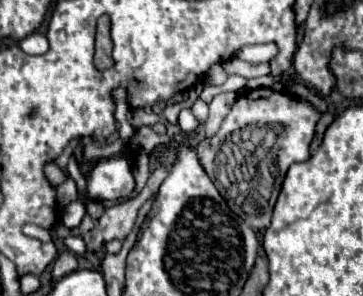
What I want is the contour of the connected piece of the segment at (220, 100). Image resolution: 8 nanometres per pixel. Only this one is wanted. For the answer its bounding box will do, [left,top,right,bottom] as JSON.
[204,91,238,135]

